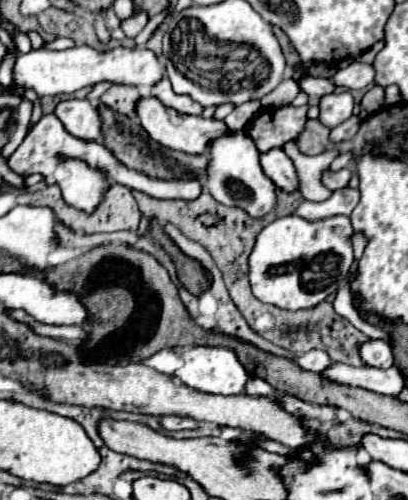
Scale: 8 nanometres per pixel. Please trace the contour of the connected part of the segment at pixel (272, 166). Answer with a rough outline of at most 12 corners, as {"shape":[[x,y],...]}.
{"shape":[[282,149],[260,155],[268,179],[286,193],[298,191],[296,167]]}

